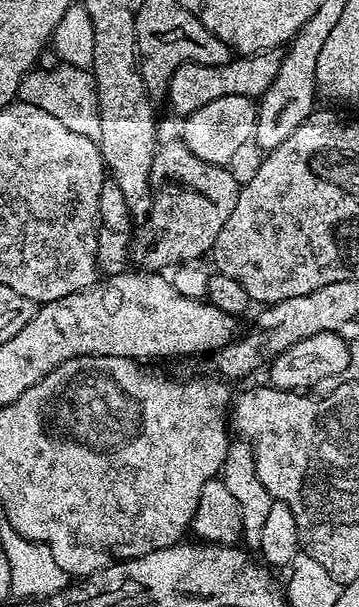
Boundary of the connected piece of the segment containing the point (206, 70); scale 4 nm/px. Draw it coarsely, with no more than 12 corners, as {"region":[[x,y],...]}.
{"region":[[279,50],[173,72],[166,101],[179,116],[221,96],[258,100],[273,84]]}

